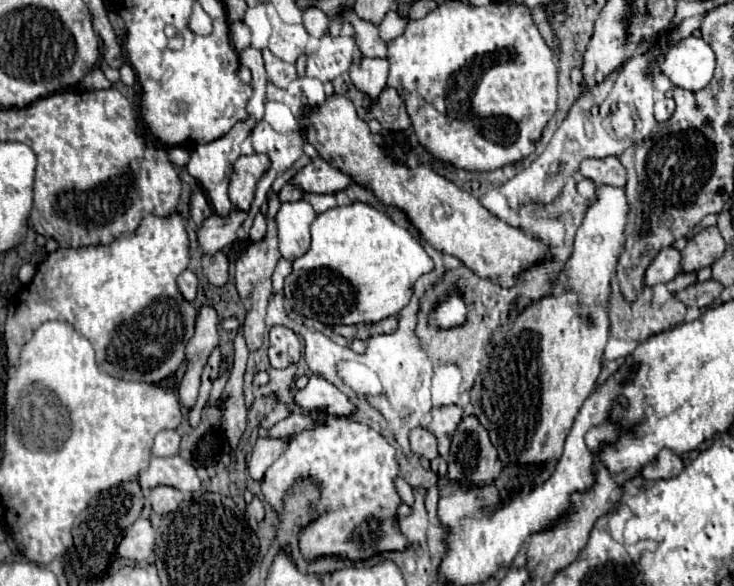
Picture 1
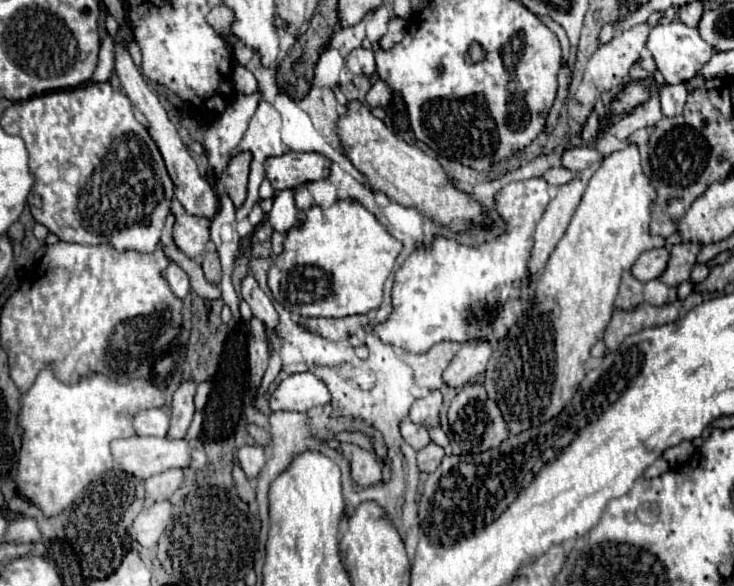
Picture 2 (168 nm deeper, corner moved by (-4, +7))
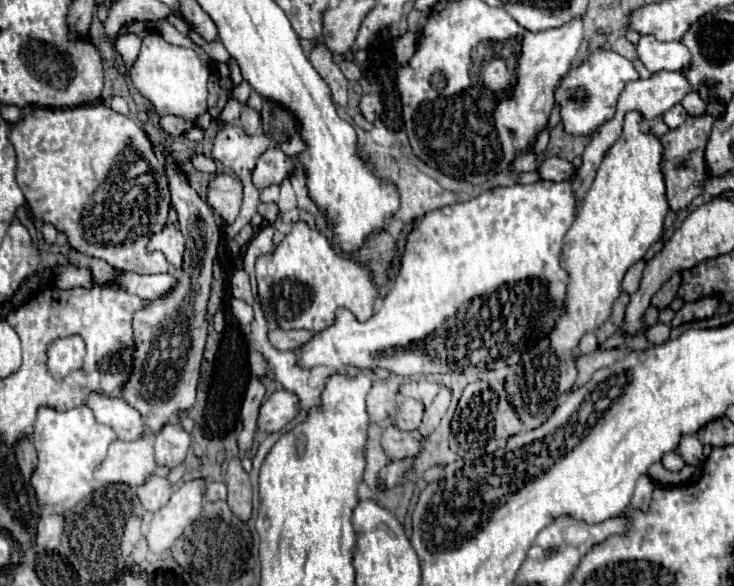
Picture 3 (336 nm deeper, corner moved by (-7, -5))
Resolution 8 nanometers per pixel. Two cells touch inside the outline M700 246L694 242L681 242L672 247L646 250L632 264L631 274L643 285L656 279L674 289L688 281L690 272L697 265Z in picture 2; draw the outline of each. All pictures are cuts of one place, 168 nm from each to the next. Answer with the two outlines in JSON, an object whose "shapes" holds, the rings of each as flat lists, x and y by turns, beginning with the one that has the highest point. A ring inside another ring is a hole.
{"shapes":[[[681,242,669,247,669,263,663,274,656,280,672,289,688,281,690,272,697,265,696,258,698,252,700,252,700,246,700,244,694,244,694,242]],[[669,247,653,248,653,250,646,250,637,257,634,264,631,266,631,274,635,276,636,280,646,284,650,280,653,281,659,278,667,264,669,263,670,249]]]}

